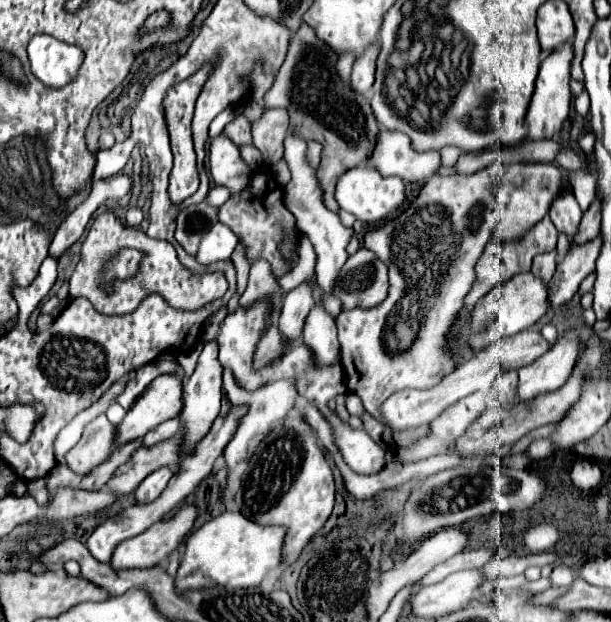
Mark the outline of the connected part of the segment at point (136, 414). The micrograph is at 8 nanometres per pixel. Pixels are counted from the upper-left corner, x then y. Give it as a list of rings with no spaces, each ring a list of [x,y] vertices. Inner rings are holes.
[[[175,373],[157,377],[117,425],[117,441],[127,443],[143,437],[159,423],[177,417],[179,405],[183,405],[183,379]]]

